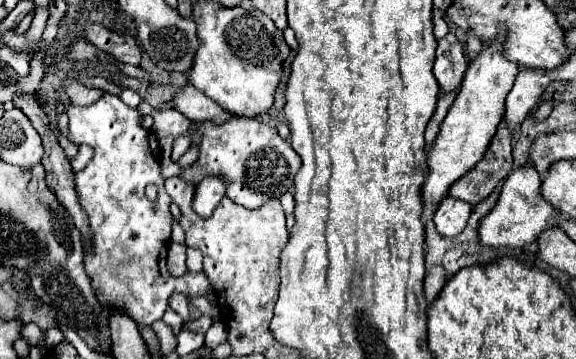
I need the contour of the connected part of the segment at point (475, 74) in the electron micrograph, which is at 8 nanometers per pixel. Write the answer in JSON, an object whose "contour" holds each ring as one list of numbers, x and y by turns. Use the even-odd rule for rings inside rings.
{"contour":[[493,44,483,46,479,58,469,64,461,84,461,92,457,94,449,114,445,116,439,128,433,146,427,152,427,162,425,162,427,172,421,186,421,196,425,204,437,206,449,194,451,184,481,160,485,148,491,144,497,132,499,122,503,120,503,104,507,92,515,82,517,72,519,66,515,62,509,62]]}

